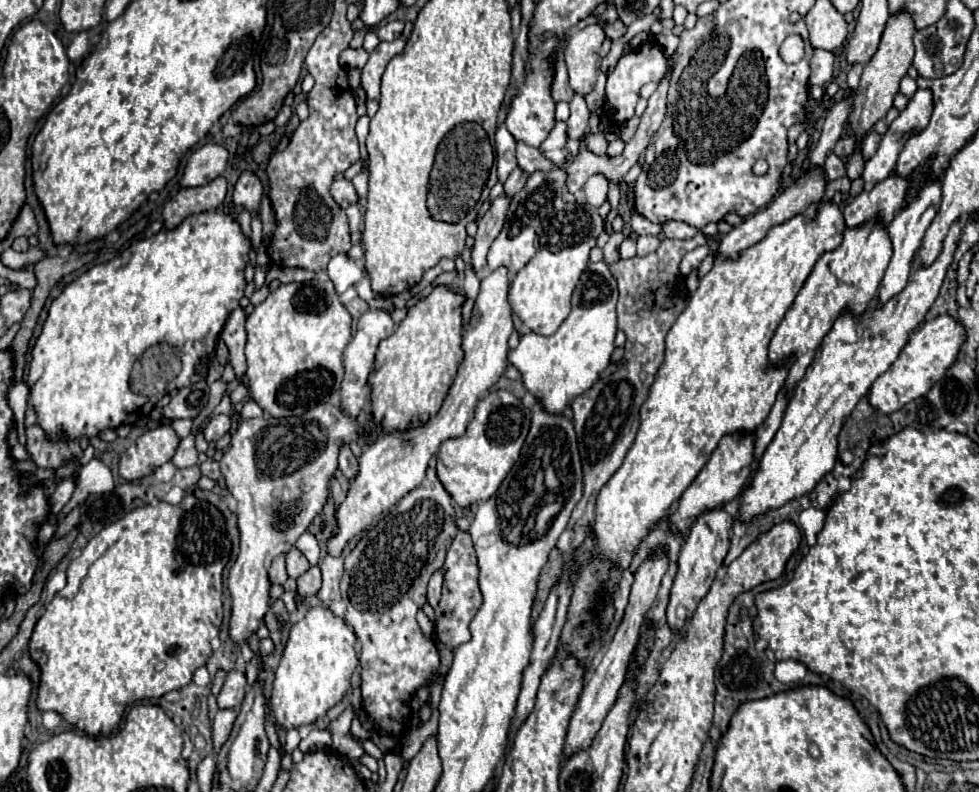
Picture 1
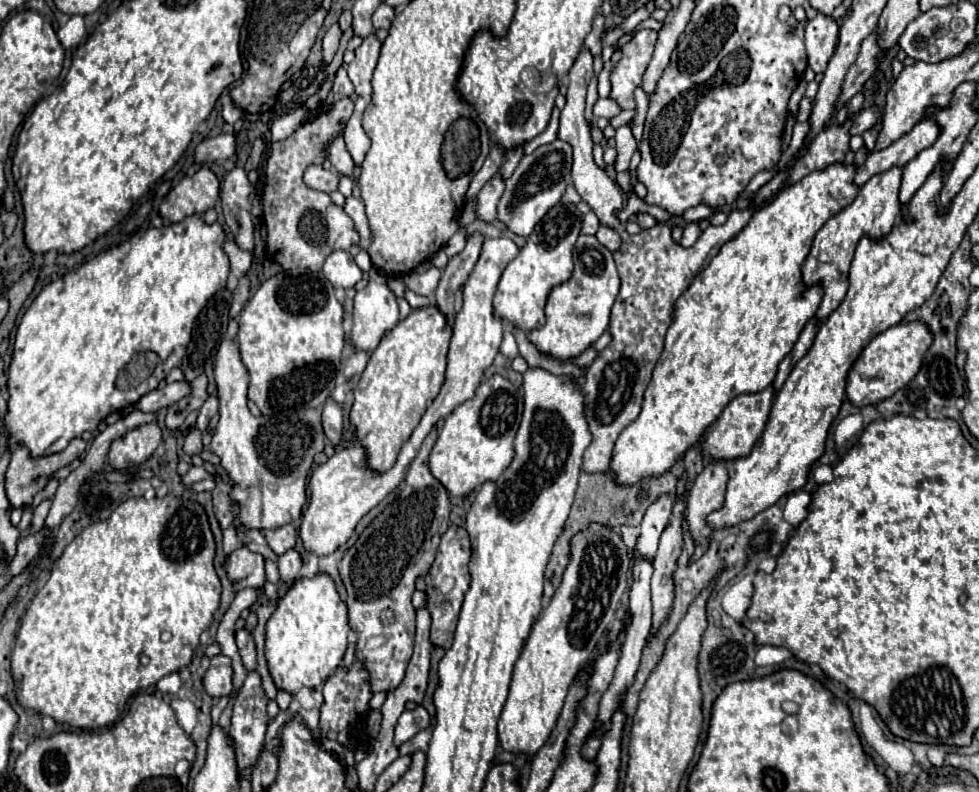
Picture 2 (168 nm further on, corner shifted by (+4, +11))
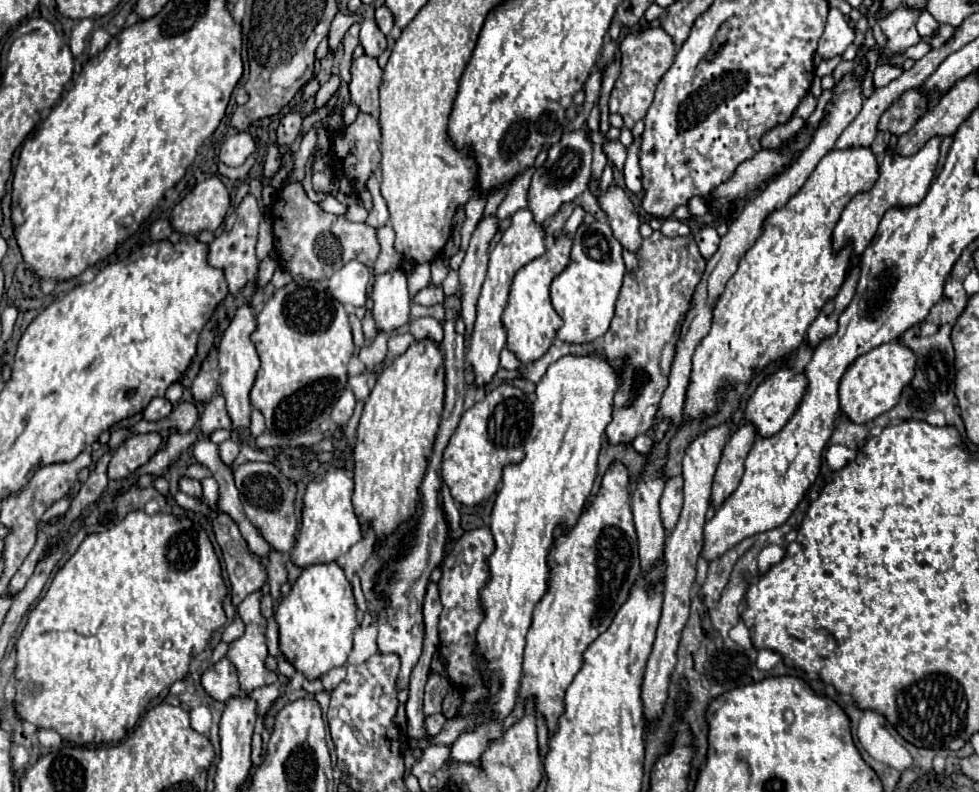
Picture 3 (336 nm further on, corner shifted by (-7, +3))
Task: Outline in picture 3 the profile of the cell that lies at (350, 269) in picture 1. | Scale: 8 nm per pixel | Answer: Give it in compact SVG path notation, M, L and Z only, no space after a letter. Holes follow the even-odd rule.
M349 261L329 279L329 291L343 305L363 307L367 301L367 285L369 285L369 269L359 261Z

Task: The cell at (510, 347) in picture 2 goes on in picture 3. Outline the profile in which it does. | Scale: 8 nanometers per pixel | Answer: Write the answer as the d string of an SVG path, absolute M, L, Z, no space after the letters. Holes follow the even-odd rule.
M503 349L501 351L501 367L509 369L509 371L515 371L517 367L521 367L521 363L517 361L517 357L509 349Z

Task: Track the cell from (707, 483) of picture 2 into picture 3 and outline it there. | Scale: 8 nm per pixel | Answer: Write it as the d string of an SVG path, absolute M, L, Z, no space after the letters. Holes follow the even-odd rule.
M743 423L731 435L729 443L725 445L717 473L715 473L715 481L713 481L711 503L715 507L719 507L725 501L725 497L729 497L733 493L733 489L737 489L737 485L743 477L745 457L747 457L749 449L753 447L755 437L757 437L757 431L755 431L753 423Z

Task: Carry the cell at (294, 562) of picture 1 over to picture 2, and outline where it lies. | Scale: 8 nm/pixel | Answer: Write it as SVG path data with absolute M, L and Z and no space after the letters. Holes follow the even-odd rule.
M284 525L276 531L262 531L262 533L276 555L284 555L286 551L290 551L296 545L296 537L298 537L294 525Z

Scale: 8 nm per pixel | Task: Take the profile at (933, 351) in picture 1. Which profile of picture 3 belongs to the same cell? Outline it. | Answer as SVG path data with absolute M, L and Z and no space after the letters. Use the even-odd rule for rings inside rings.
M891 341L871 349L869 353L857 357L849 369L845 371L839 383L839 405L841 411L855 423L869 423L875 417L887 413L893 405L897 405L903 387L913 379L915 369L915 353L901 345L899 341Z

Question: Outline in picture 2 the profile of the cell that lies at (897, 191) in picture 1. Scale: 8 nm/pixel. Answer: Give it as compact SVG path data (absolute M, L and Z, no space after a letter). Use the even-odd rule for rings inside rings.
M926 119L926 121L920 121L918 125L914 125L914 129L910 133L902 135L890 147L876 151L876 153L870 153L866 163L862 167L858 167L856 177L854 177L854 185L862 187L870 177L874 177L878 173L886 173L892 167L904 167L922 149L930 147L936 141L938 131L940 131L938 125L932 119Z

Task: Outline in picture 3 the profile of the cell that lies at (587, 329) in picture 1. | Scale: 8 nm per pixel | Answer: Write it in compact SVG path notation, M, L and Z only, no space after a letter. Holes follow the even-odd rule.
M593 221L591 225L579 225L579 229L573 235L571 261L551 283L553 307L559 313L559 317L565 321L563 327L557 331L559 339L567 343L585 345L605 335L625 275L621 253L623 247L613 237L607 221Z

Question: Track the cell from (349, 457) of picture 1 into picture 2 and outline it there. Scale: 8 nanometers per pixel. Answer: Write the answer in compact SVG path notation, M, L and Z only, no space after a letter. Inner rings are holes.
M332 399L326 401L322 411L322 425L328 441L336 447L342 441L342 407Z

